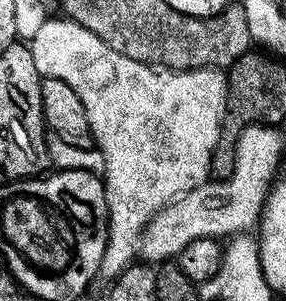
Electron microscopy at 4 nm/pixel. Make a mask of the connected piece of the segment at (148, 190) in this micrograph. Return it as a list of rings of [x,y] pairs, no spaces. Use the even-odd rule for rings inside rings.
[[[58,16],[52,21],[45,21],[39,32],[31,41],[31,49],[33,51],[33,59],[35,60],[35,68],[39,68],[42,78],[58,78],[63,80],[63,84],[71,84],[71,88],[75,88],[75,96],[79,96],[79,100],[83,100],[83,108],[89,117],[89,133],[93,135],[96,149],[103,152],[103,160],[105,161],[105,169],[103,171],[103,181],[105,183],[105,199],[107,200],[107,208],[109,209],[109,244],[110,251],[118,250],[121,254],[106,253],[104,265],[110,270],[110,275],[116,276],[130,265],[131,258],[127,255],[138,249],[141,236],[154,216],[161,209],[169,206],[181,195],[189,190],[194,190],[197,186],[202,186],[204,182],[210,181],[211,160],[215,148],[221,139],[221,123],[225,121],[225,109],[227,108],[227,96],[229,95],[228,77],[220,69],[206,68],[203,70],[167,70],[158,68],[147,62],[140,62],[126,54],[115,52],[115,48],[111,48],[107,44],[103,44],[103,40],[99,40],[99,36],[95,36],[95,32],[91,32],[87,28],[83,28],[79,23],[71,18]]]

